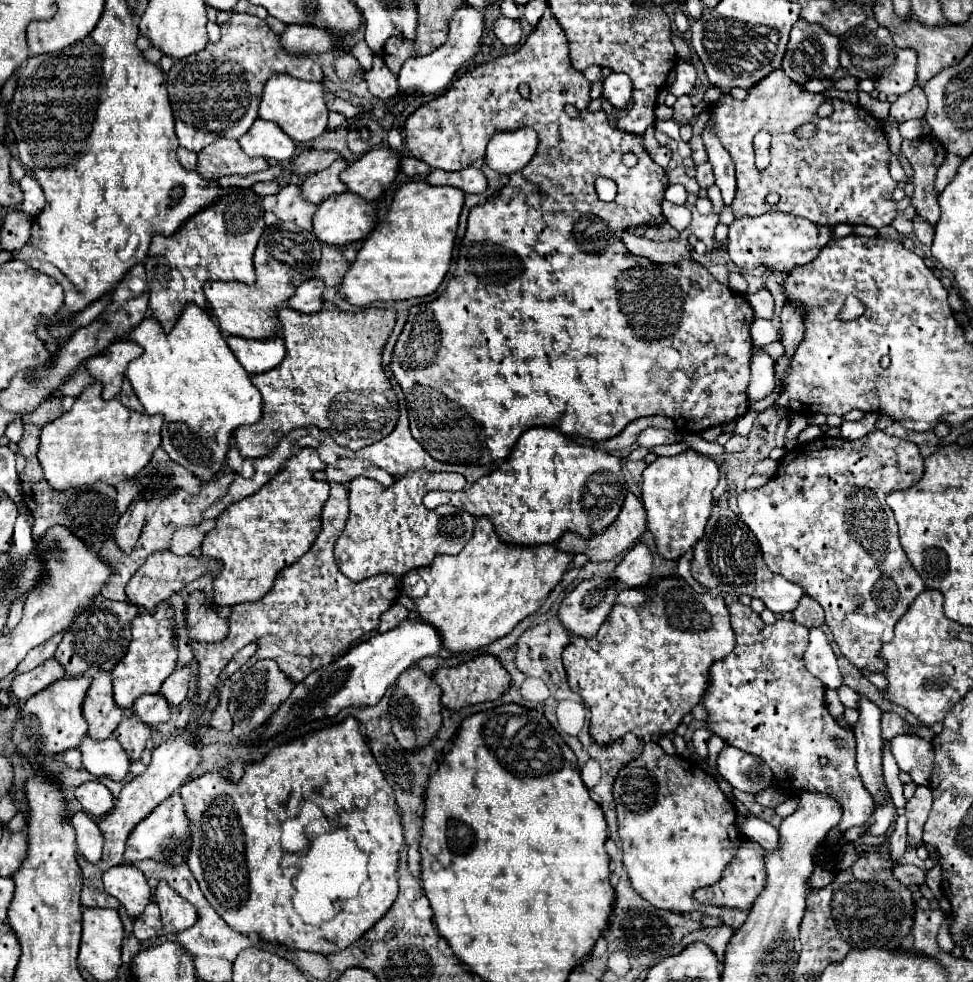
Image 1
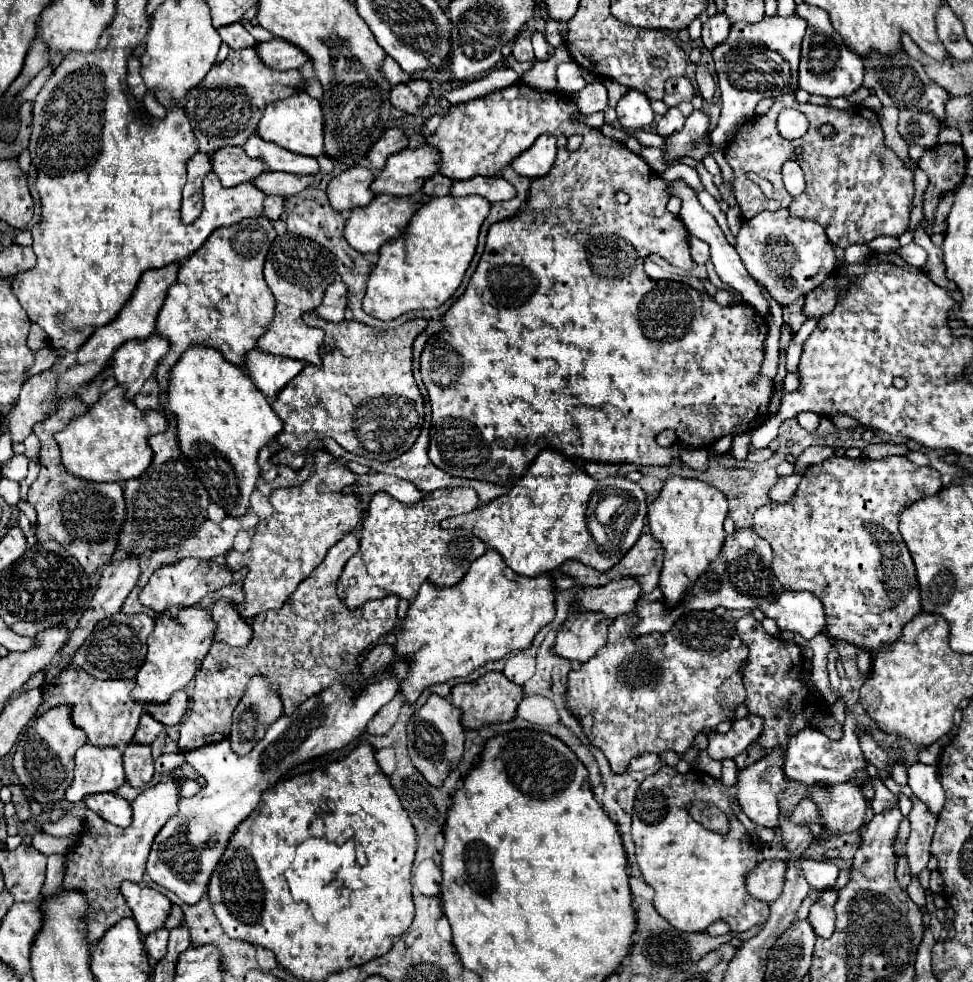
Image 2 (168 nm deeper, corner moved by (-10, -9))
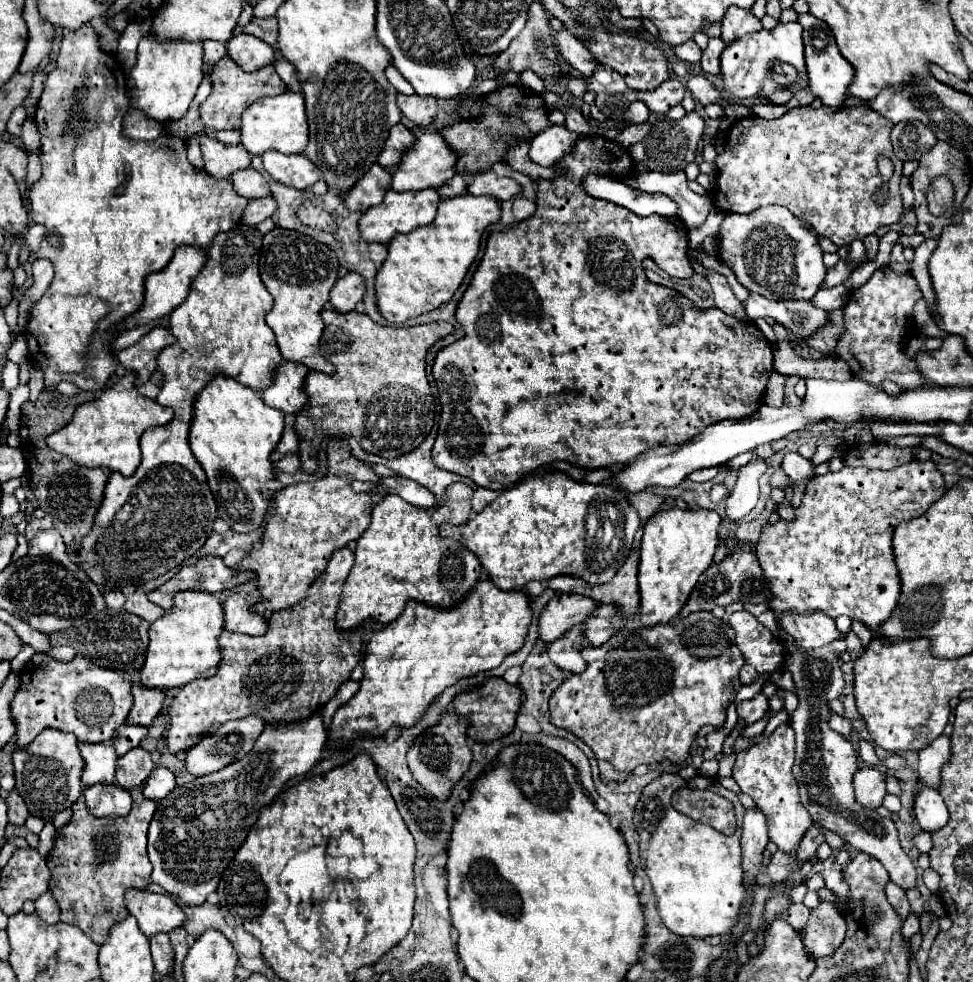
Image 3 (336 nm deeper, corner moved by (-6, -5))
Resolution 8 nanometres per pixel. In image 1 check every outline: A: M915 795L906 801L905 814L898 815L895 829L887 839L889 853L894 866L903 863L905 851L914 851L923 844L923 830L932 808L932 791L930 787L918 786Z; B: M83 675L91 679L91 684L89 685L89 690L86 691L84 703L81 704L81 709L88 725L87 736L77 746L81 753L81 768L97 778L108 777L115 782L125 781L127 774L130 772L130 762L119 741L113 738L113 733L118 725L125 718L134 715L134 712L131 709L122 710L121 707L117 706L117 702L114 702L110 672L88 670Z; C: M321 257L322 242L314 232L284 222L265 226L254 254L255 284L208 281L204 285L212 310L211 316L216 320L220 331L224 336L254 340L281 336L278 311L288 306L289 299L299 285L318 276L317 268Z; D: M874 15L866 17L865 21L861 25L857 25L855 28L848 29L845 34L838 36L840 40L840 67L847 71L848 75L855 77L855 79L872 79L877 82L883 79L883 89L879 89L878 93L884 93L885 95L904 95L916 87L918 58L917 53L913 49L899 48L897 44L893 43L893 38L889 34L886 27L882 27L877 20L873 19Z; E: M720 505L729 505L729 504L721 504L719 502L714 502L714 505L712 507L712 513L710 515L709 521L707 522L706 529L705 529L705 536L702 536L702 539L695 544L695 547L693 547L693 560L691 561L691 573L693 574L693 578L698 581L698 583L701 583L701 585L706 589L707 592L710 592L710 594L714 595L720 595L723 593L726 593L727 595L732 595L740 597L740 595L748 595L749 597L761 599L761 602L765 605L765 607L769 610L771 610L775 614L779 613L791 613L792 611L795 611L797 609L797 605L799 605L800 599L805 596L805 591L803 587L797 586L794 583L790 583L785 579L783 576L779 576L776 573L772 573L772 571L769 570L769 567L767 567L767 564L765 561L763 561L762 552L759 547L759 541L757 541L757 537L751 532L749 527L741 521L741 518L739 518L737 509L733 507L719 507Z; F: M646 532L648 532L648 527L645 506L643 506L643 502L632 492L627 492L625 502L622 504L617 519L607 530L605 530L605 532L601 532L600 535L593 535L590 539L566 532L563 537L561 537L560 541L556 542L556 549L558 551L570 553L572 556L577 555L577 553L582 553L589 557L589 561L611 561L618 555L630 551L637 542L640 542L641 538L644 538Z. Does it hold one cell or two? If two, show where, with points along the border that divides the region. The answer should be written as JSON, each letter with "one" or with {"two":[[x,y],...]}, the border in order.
{"A":{"two":[[905,814],[906,844],[909,848]]},"B":{"two":[[87,736],[97,740],[112,737]]},"C":"one","D":"one","E":"one","F":"one"}

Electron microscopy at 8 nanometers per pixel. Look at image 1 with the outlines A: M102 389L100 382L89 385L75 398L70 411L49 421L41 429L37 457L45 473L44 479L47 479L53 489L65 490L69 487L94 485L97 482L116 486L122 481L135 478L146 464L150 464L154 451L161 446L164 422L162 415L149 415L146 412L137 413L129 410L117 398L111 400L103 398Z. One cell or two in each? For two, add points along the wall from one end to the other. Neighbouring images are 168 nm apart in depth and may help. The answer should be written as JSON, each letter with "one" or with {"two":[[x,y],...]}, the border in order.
{"A":"one"}

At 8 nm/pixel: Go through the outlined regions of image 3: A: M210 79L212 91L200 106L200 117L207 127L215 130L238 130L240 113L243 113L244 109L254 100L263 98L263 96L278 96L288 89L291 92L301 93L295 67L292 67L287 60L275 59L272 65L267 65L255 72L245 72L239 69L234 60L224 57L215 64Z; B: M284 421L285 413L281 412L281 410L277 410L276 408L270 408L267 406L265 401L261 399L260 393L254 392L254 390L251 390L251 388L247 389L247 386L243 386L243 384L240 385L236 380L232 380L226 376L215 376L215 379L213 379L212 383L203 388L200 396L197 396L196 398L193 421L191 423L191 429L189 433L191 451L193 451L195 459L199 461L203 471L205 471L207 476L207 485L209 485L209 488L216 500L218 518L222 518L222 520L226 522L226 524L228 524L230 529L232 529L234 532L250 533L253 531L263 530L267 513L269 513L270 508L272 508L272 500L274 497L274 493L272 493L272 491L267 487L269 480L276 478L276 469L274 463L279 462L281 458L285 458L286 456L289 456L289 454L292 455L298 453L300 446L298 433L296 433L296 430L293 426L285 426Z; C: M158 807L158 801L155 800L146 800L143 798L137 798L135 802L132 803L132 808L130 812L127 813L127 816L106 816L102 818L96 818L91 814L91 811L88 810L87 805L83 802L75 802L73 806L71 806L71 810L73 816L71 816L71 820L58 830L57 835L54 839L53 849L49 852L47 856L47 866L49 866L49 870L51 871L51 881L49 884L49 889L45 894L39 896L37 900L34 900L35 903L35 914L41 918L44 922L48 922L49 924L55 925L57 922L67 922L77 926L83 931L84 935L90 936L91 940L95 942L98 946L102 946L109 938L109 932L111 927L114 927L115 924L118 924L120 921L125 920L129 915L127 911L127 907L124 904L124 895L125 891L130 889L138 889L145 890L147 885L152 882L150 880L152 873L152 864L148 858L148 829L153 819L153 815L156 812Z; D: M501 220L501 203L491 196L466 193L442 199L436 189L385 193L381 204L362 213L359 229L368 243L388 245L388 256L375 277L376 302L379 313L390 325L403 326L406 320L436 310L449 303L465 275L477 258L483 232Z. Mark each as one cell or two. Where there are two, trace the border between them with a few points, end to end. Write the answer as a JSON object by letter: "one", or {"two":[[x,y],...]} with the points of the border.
{"A":{"two":[[273,64],[276,74],[288,88]]},"B":{"two":[[284,425],[281,437],[271,454],[273,463]]},"C":{"two":[[48,891],[59,908],[60,920]]},"D":{"two":[[442,199],[431,223],[419,225],[405,233],[397,233],[388,244]]}}

